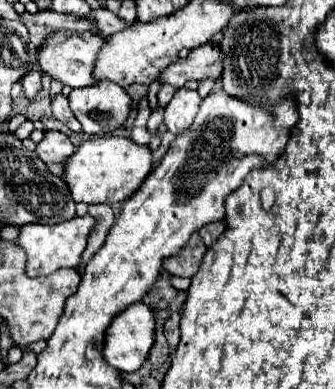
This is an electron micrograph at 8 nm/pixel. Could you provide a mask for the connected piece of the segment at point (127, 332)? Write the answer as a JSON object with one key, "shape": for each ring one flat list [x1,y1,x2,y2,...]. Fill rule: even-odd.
{"shape":[[137,303,131,305,129,309,125,309,125,313,117,315,113,319,113,323,109,325,107,333,105,333,105,349,103,355,107,359,109,365,113,365,115,369,119,369,121,373,133,373,137,371,147,359,149,359,149,351,155,343,155,313,149,305,145,303]]}

